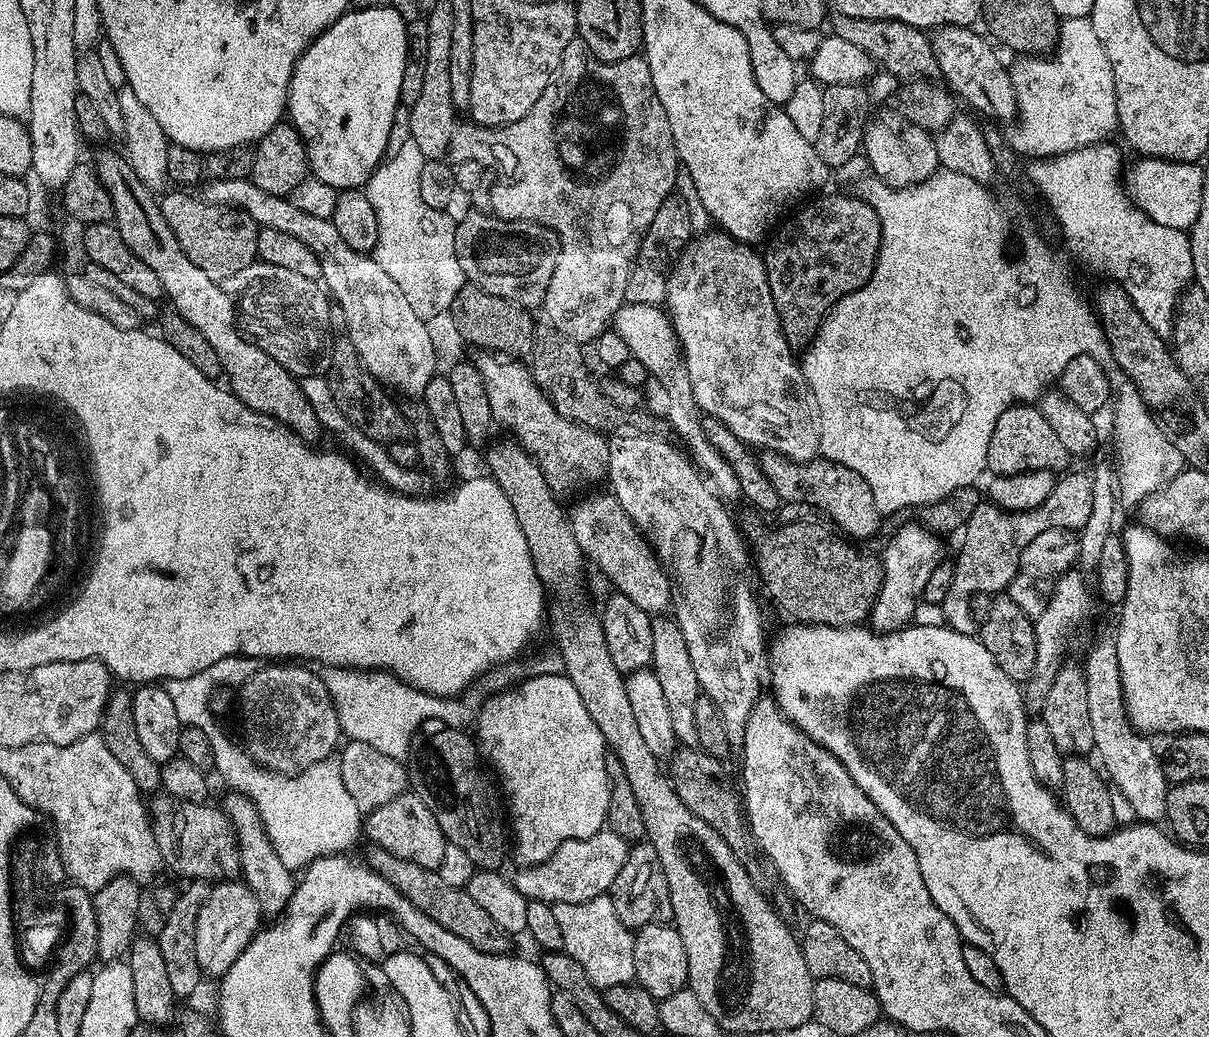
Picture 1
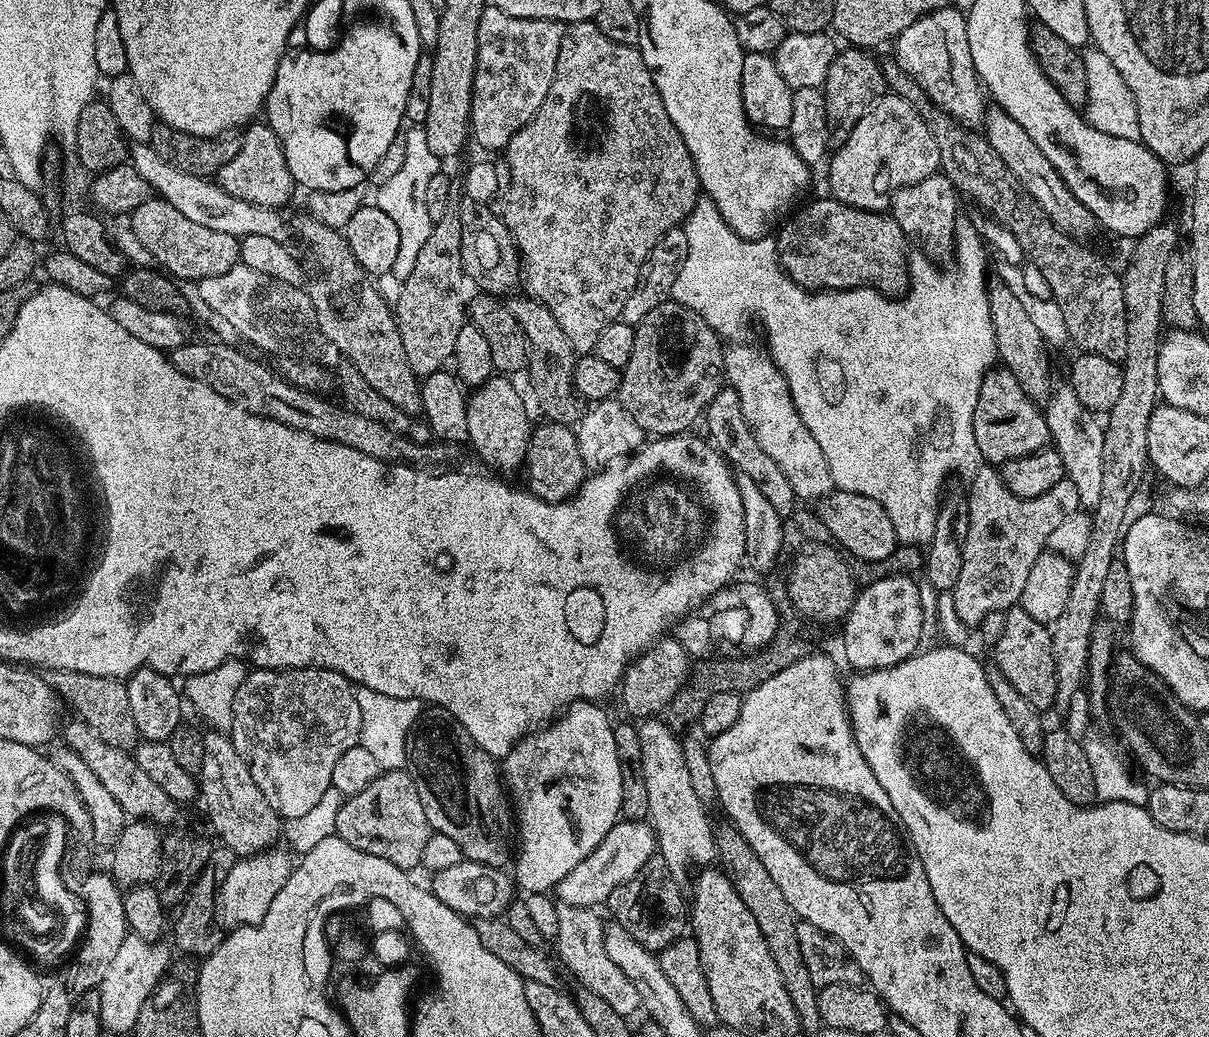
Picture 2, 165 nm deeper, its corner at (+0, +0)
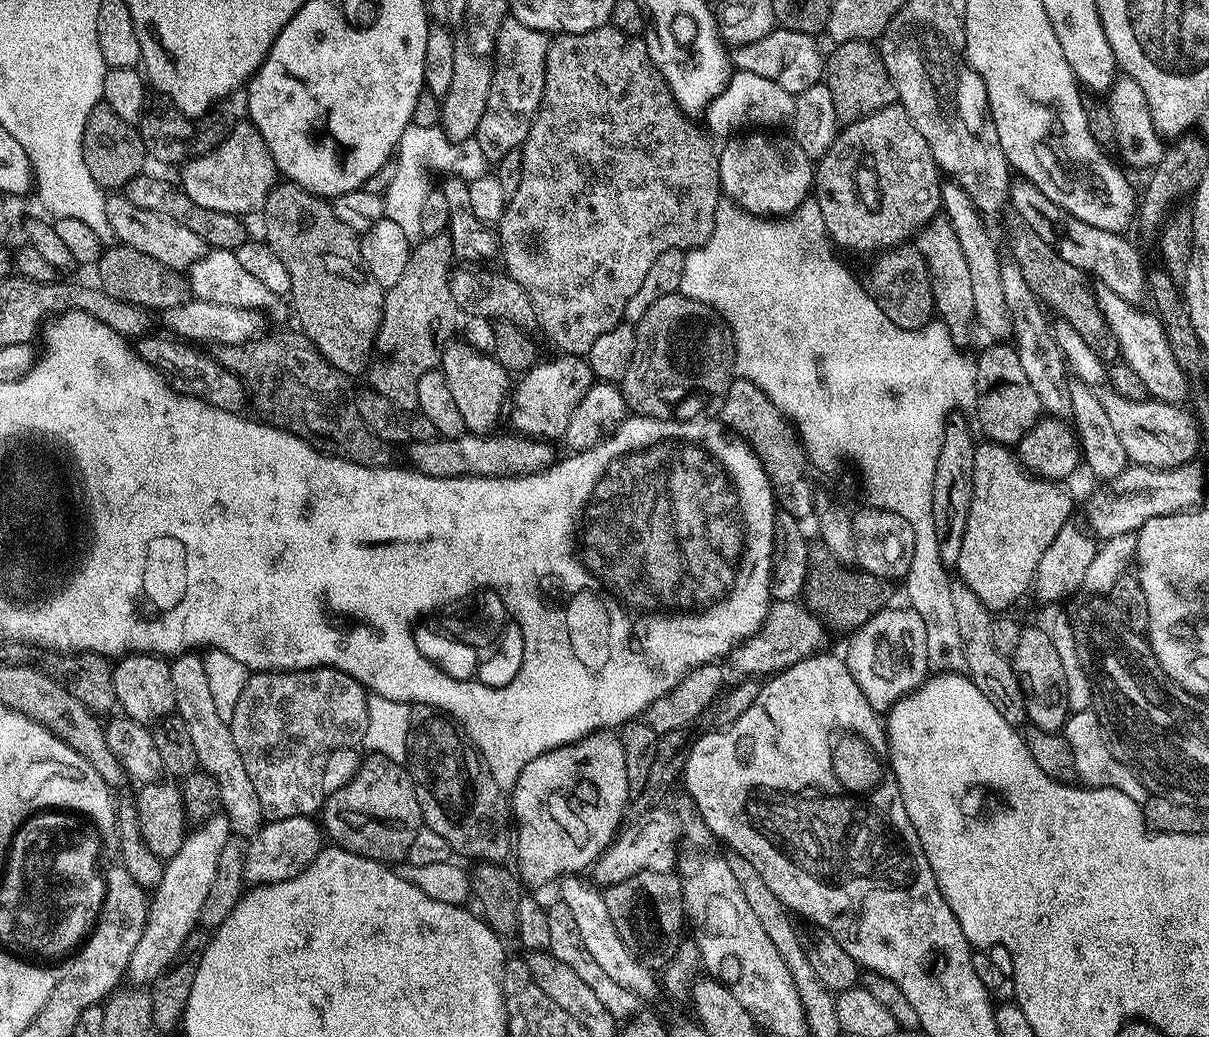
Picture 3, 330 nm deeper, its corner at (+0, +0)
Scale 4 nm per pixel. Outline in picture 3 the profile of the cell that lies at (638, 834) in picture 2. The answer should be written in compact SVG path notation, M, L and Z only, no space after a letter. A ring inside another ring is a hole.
M663 806L652 810L650 815L637 815L635 817L637 820L628 829L625 827L613 839L612 843L596 859L594 880L597 885L607 886L626 882L626 878L634 878L634 874L670 872L677 867L682 856L682 820L681 817L678 818L667 810L668 808Z

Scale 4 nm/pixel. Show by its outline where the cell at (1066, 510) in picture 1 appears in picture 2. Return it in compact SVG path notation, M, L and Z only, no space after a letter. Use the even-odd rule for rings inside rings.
M992 466L977 468L970 480L972 485L966 488L968 529L962 550L962 570L950 595L954 598L955 619L978 626L986 614L1007 612L1019 605L1026 578L1040 553L1047 549L1051 532L1082 507L1078 487L1067 478L1046 490L1046 494L1038 494L1038 498L1018 498Z

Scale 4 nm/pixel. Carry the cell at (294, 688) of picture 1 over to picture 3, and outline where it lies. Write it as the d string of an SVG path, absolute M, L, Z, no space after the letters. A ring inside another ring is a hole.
M333 668L249 675L229 728L267 821L309 817L312 811L323 807L326 798L321 790L323 767L334 750L348 748L348 740L336 744L336 724L328 724L332 720L332 708L336 708L336 716L348 712L348 708L358 708L358 716L344 718L344 736L352 736L357 747L366 734L367 697L366 689L356 679ZM316 688L320 688L320 696L328 696L324 708L316 704Z

